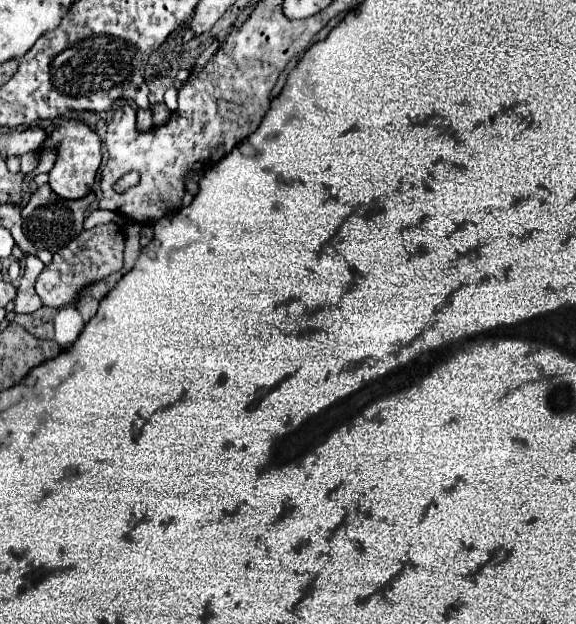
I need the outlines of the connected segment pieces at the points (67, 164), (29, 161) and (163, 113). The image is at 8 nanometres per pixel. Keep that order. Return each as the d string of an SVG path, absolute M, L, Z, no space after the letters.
M75 119L61 121L59 125L55 125L55 129L43 141L41 151L47 151L47 149L57 149L55 165L49 171L51 189L63 199L79 199L79 197L87 195L95 183L95 175L101 165L101 139L99 139L99 135L83 121L75 121Z
M33 151L21 155L19 159L21 159L21 173L31 173L37 167L37 163L39 163L39 155L33 153Z
M161 103L153 105L153 125L155 127L165 125L169 121L169 117L171 117L171 111L167 109L167 105L161 105Z

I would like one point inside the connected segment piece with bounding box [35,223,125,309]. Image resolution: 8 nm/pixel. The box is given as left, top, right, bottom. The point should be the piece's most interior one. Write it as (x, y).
(96, 253)

